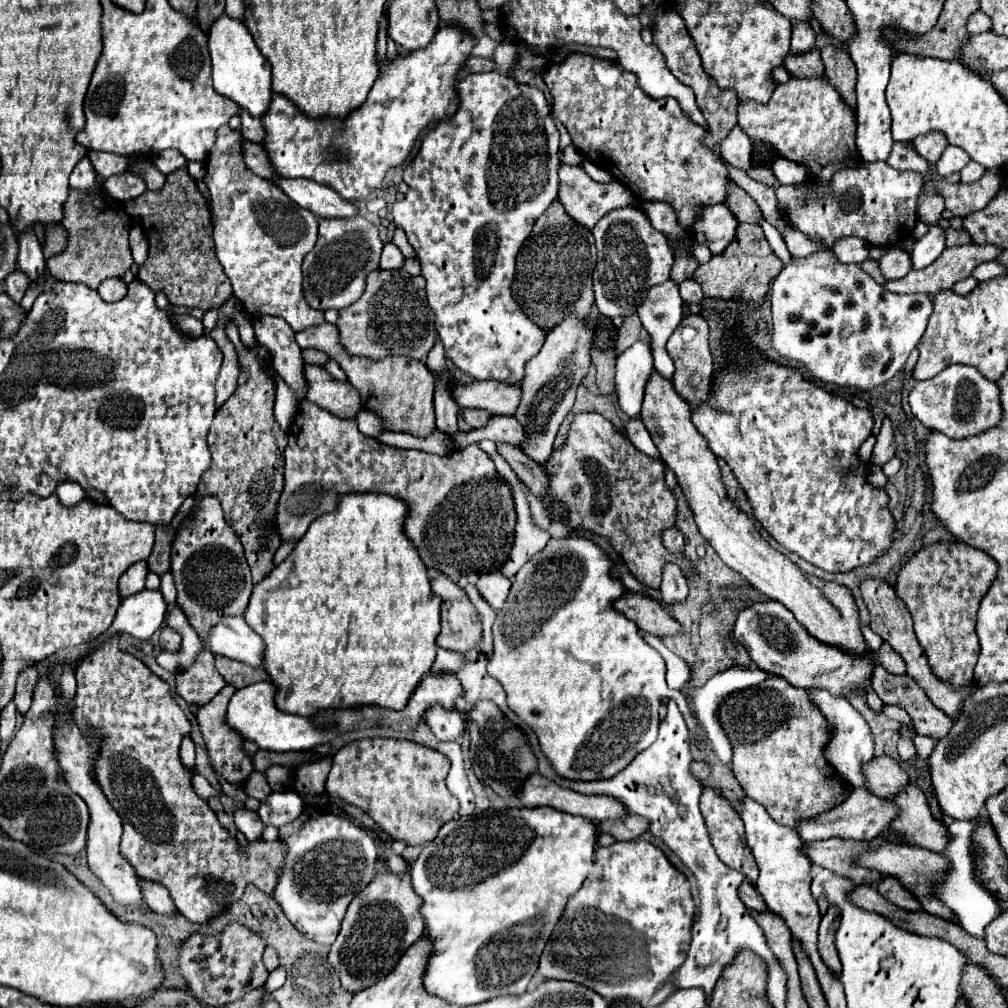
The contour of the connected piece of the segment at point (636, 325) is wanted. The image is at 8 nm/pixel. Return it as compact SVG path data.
M632 314L628 318L624 318L622 326L618 328L618 338L616 338L616 344L614 344L614 354L622 354L626 348L630 348L634 342L650 342L650 336L648 332L644 330L638 314Z

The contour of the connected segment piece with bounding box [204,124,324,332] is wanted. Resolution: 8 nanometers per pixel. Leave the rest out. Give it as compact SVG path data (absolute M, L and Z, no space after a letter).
M228 124L218 128L216 144L206 158L206 176L204 182L210 190L210 222L212 222L212 238L214 252L218 262L222 264L226 276L232 282L234 296L240 300L244 310L250 316L280 316L288 322L294 332L300 332L310 326L320 326L324 322L324 314L310 308L302 296L302 260L314 248L318 238L318 220L310 210L294 204L276 184L266 178L256 176L244 166L240 154L240 132L234 132Z

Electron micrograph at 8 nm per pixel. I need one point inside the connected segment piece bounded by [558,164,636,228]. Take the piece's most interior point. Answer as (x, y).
(585, 200)

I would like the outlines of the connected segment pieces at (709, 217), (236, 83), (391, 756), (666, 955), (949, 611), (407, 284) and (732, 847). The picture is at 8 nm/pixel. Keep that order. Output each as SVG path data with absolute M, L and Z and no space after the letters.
M712 204L700 208L696 224L692 224L690 228L690 234L696 244L704 242L704 246L712 254L720 254L732 242L736 226L738 220L732 216L726 204Z
M222 14L214 20L208 30L208 52L212 60L212 80L214 90L234 100L238 106L246 108L254 118L260 118L270 104L272 88L270 88L270 64L260 54L252 34L248 28L236 20Z
M362 738L346 744L332 756L332 768L326 780L326 792L340 796L352 806L358 806L394 840L402 840L408 846L422 846L430 842L438 830L458 814L458 800L448 792L444 780L448 774L448 760L426 746L420 746L410 740L396 738Z
M644 840L614 842L606 848L598 848L594 868L596 872L584 880L576 894L568 898L564 914L540 956L538 974L544 978L578 982L598 992L606 1002L622 998L650 998L666 982L666 978L684 964L690 946L690 928L696 920L690 882L666 860L660 848Z
M940 542L918 550L898 574L896 592L912 614L914 632L928 656L928 664L940 680L952 686L972 686L974 682L972 672L980 654L974 630L976 612L996 578L996 570L996 562L984 552L960 542Z
M374 270L366 276L366 290L348 308L338 314L338 340L350 356L382 360L386 356L408 356L422 360L434 346L438 332L434 312L426 302L426 282L422 276L410 276L406 270Z
M704 788L704 794L700 798L700 810L702 810L702 816L706 820L706 826L708 826L708 834L710 834L710 840L712 840L712 846L716 848L716 854L718 858L742 872L748 880L752 880L752 884L756 884L756 878L758 878L758 868L756 868L756 862L754 862L754 856L750 854L748 846L744 844L744 824L740 822L740 816L734 812L734 808L728 804L728 800L724 796L720 796L718 792L714 792L712 788Z

